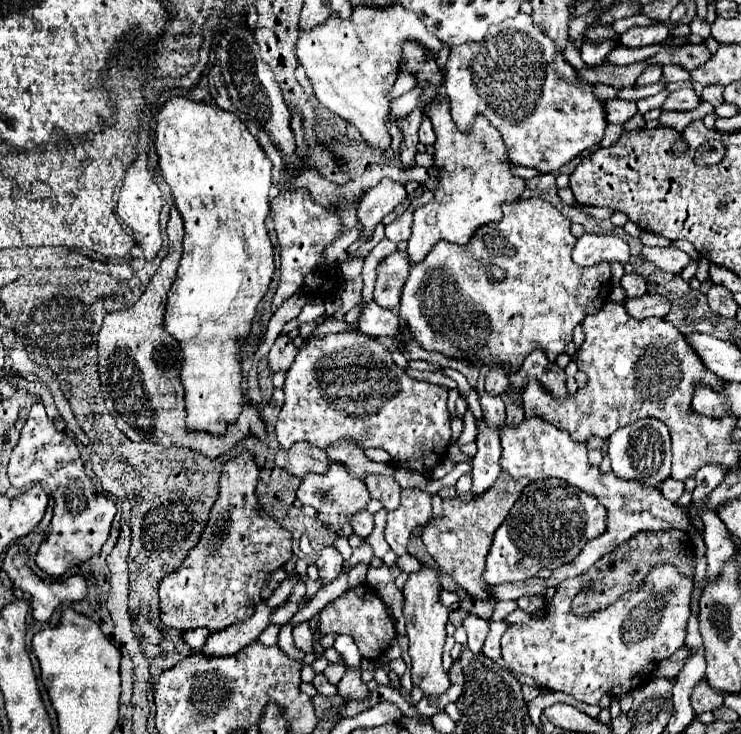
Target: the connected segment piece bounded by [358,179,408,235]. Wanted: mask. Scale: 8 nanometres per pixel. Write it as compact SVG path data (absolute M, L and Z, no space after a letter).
M382 179L376 187L366 191L358 205L358 221L364 225L362 235L372 235L374 227L406 199L408 193L404 185L390 179Z

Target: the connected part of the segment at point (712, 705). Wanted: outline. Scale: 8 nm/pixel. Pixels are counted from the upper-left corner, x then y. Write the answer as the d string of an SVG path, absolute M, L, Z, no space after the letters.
M706 681L692 691L692 707L696 715L706 711L716 711L722 705L722 693L714 691Z

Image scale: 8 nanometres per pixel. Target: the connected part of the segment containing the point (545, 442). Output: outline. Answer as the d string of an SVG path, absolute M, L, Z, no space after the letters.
M528 417L520 425L508 425L504 421L500 425L500 439L502 439L502 457L500 457L502 471L510 473L514 479L522 479L522 477L526 477L530 481L550 479L550 477L564 479L564 481L580 487L584 493L596 497L600 501L600 505L606 507L606 511L608 511L608 523L606 523L606 533L600 539L586 543L584 549L580 551L580 555L572 563L566 563L566 565L554 569L550 579L544 581L538 577L530 577L526 581L492 587L490 591L494 595L494 601L508 601L508 599L516 601L522 595L544 595L550 587L558 587L562 581L588 571L604 553L616 549L620 543L628 541L630 537L638 535L640 531L668 531L668 529L688 531L692 527L688 513L684 509L680 509L676 503L668 501L658 487L650 487L650 485L638 483L638 481L620 479L614 475L614 471L602 473L596 465L590 465L586 443L574 441L568 431L558 429L556 425L546 423L540 417Z

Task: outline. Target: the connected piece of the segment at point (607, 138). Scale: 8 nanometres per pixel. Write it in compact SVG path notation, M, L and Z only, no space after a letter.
M608 125L608 131L606 131L606 135L604 135L604 139L602 139L602 147L610 147L610 145L614 145L618 139L620 139L620 135L622 135L622 131L624 131L624 127L622 125Z

